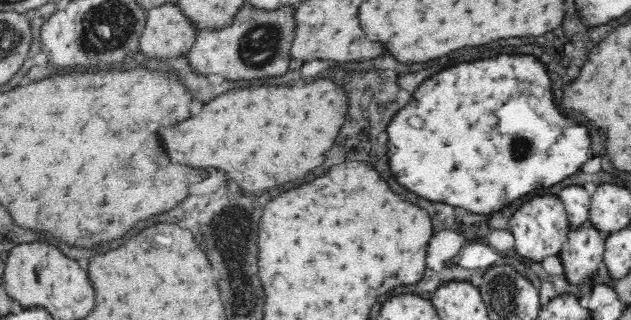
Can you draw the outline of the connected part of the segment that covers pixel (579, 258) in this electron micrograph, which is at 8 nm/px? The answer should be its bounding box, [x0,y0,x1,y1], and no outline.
[558,224,605,285]

